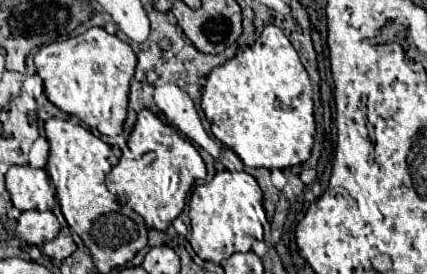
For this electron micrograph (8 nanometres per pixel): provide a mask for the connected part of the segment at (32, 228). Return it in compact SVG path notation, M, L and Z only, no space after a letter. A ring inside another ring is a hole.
M24 211L18 219L18 235L24 243L42 247L58 235L60 223L52 211Z

